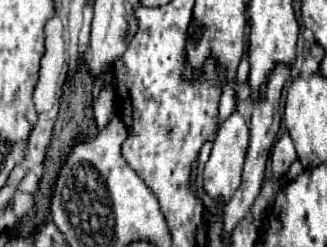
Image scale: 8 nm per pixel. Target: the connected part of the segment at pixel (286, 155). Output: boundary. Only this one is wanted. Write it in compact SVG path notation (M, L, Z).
M284 133L284 135L276 141L276 145L274 145L274 149L272 149L272 157L270 157L274 175L276 175L276 177L282 177L282 175L288 171L288 167L292 165L294 159L296 159L294 143L292 143L290 135Z

